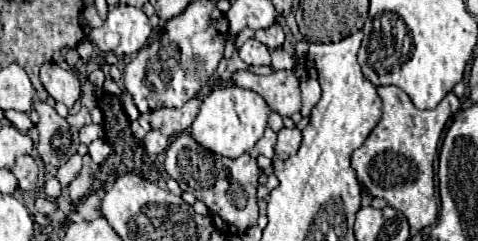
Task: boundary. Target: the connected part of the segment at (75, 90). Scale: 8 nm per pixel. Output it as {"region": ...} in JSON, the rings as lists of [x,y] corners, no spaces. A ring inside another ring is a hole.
{"region":[[[45,63],[41,67],[41,83],[47,93],[67,107],[73,107],[75,101],[81,97],[79,91],[79,77],[73,71],[65,71],[55,63]]]}

